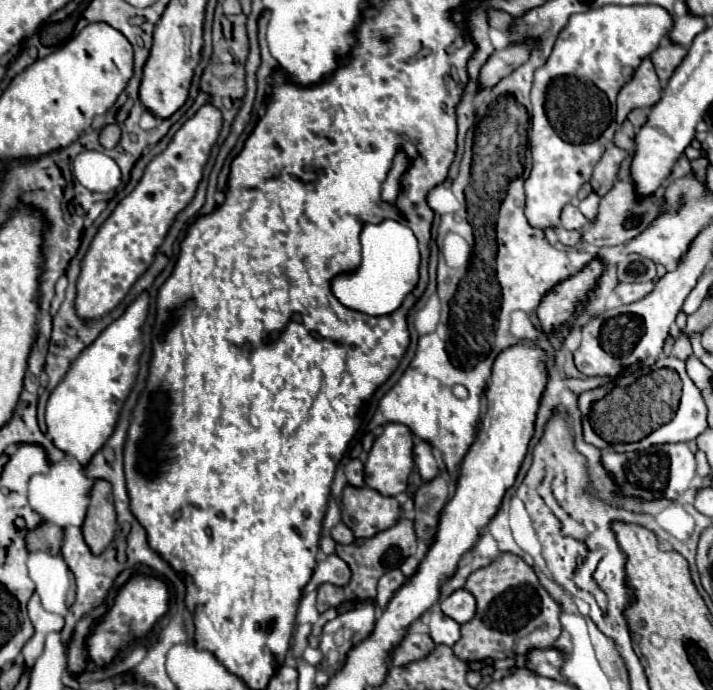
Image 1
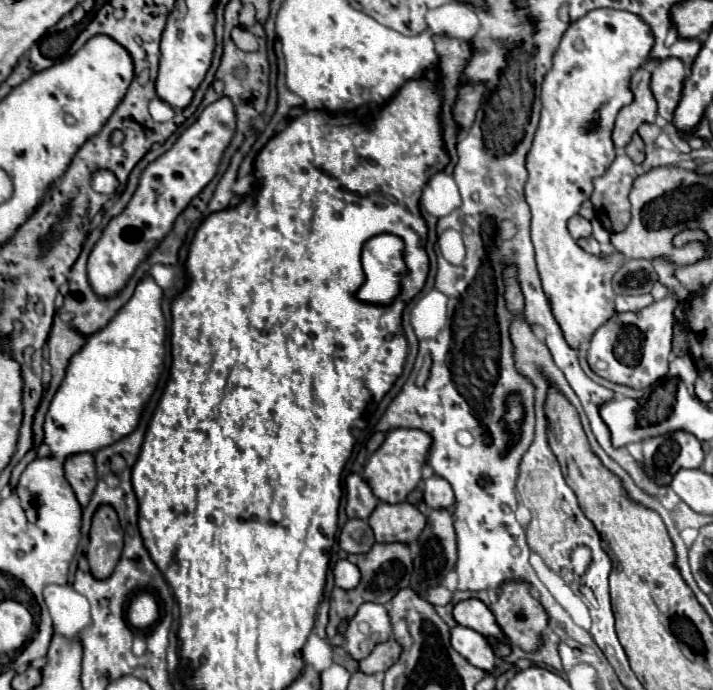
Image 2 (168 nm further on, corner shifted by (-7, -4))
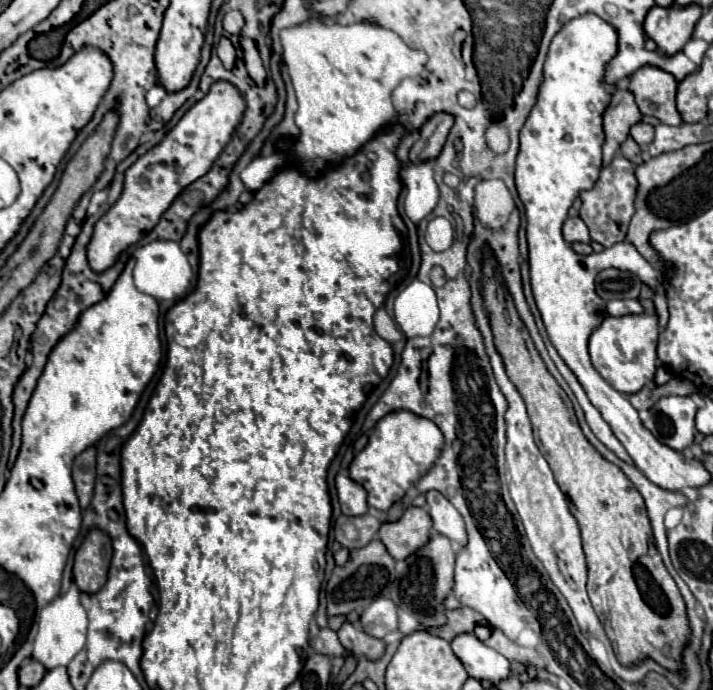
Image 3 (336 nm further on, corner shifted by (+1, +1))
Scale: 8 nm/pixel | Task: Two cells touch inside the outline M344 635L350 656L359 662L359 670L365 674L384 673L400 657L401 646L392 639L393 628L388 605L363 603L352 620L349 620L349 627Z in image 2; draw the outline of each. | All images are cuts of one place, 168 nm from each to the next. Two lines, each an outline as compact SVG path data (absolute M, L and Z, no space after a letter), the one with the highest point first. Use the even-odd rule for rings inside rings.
M363 603L352 620L349 620L344 635L350 656L360 662L372 652L375 645L392 639L393 628L388 605Z
M393 639L378 643L367 657L359 662L359 670L365 674L384 673L400 657L401 646Z

